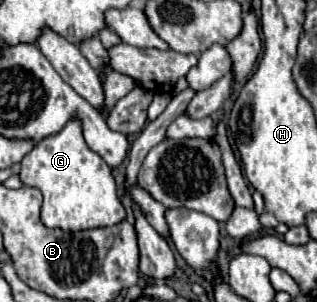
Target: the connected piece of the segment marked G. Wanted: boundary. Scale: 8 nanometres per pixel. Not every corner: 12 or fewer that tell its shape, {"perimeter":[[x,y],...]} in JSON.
{"perimeter":[[80,118],[42,138],[18,176],[42,222],[78,232],[126,218]]}

